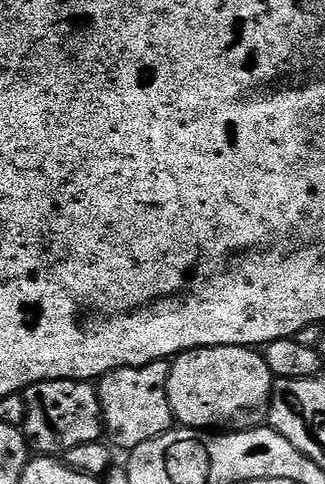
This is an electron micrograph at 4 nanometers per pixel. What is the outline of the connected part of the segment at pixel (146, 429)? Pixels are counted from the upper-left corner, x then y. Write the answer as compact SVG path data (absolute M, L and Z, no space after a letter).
M167 362L147 363L141 367L119 367L98 380L100 408L104 413L106 439L113 448L131 453L138 445L157 439L173 430L174 416L168 396Z

